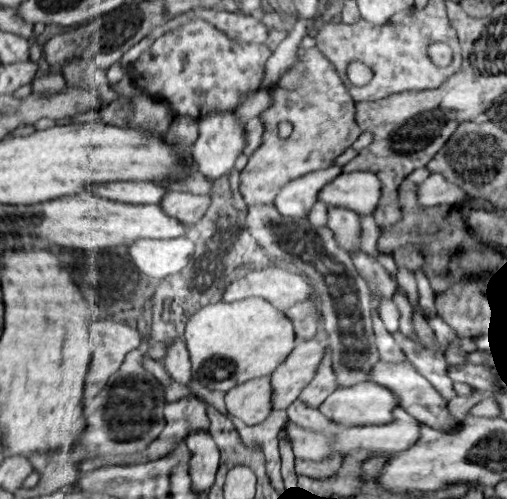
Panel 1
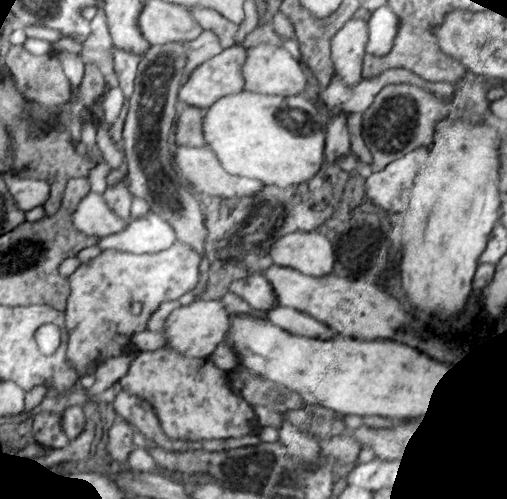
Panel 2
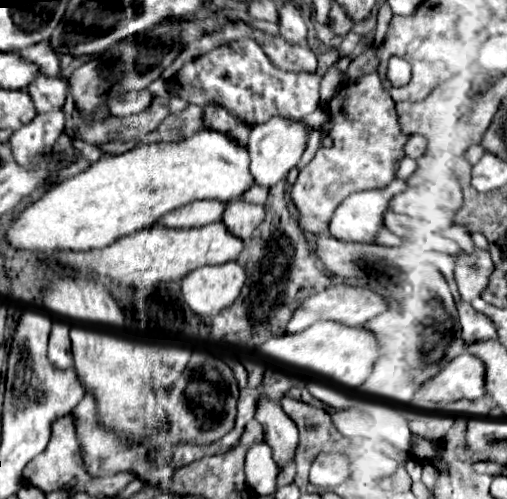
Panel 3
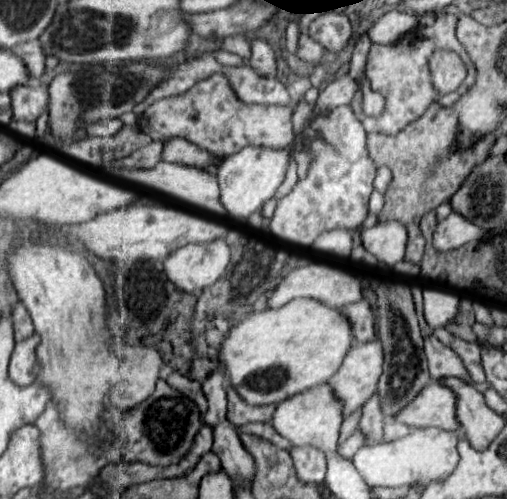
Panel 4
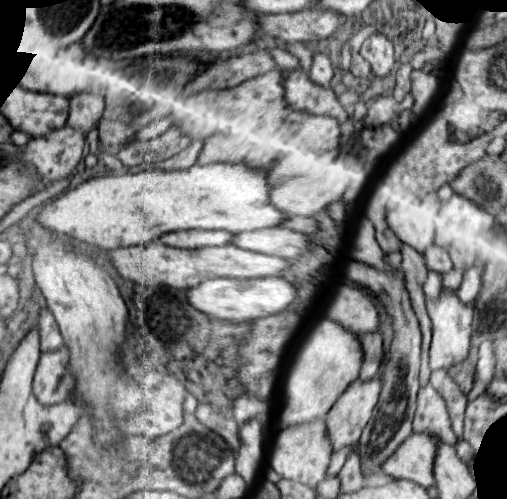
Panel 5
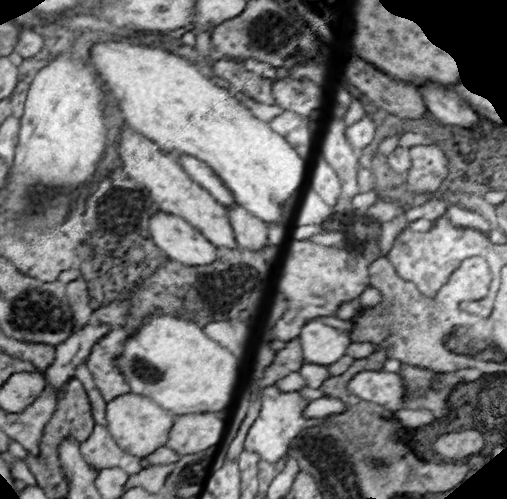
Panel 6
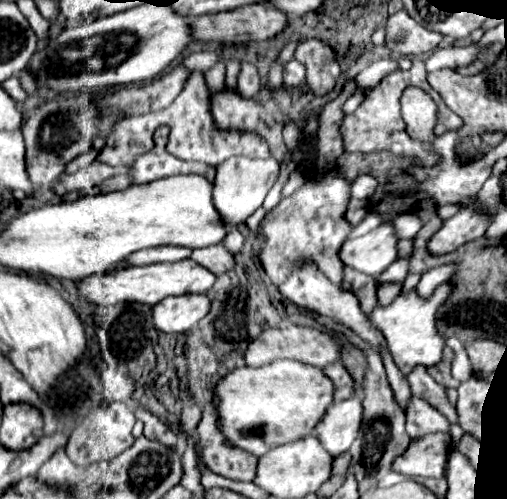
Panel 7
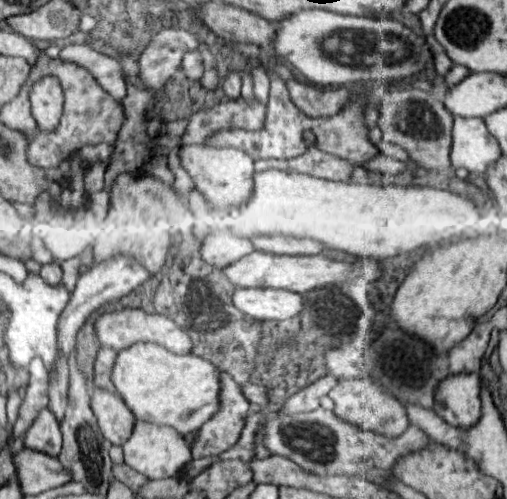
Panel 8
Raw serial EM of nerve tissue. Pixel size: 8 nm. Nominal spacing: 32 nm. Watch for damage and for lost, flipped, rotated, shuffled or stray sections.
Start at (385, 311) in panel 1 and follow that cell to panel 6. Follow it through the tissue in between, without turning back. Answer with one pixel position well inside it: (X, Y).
(280, 421)

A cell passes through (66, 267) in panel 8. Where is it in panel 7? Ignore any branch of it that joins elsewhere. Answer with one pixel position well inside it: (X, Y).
(364, 287)

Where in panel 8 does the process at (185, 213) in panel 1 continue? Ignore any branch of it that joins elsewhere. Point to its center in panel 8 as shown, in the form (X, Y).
(218, 250)

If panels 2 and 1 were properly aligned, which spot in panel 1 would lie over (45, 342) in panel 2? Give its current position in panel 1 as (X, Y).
(360, 69)

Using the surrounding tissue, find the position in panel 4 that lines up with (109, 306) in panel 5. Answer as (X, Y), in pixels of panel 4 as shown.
(85, 287)

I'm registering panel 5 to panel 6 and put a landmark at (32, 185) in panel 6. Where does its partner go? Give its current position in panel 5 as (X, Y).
(97, 352)

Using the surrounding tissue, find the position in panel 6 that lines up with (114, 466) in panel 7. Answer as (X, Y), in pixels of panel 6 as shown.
(17, 277)

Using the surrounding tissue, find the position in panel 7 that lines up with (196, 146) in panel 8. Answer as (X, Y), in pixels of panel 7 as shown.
(270, 158)

